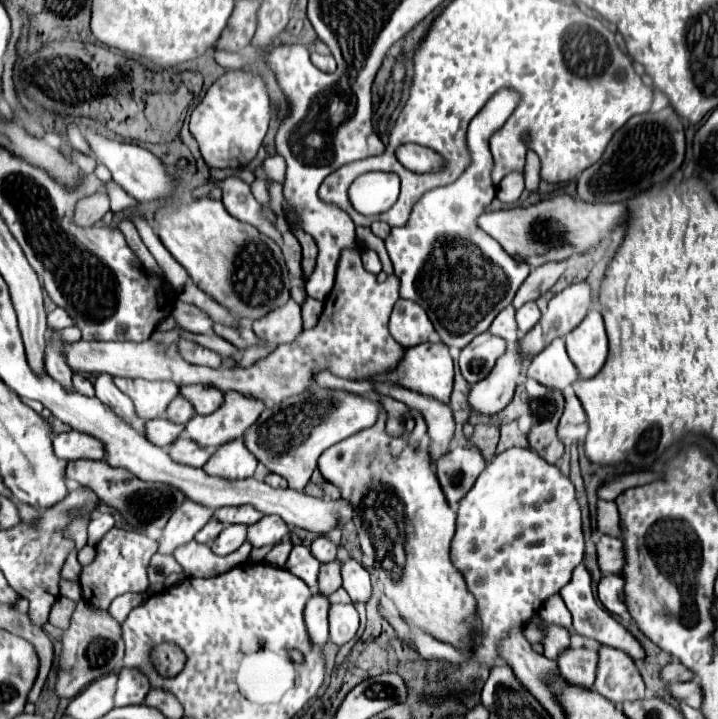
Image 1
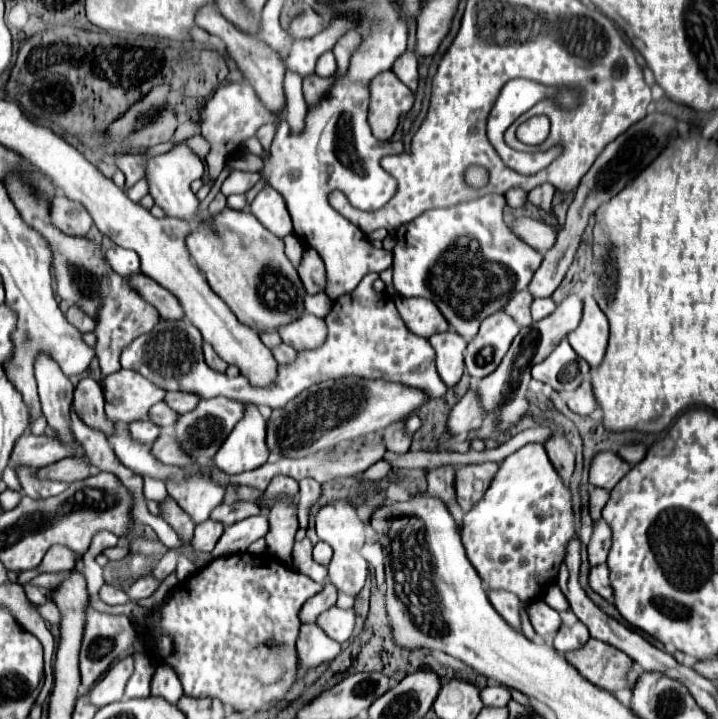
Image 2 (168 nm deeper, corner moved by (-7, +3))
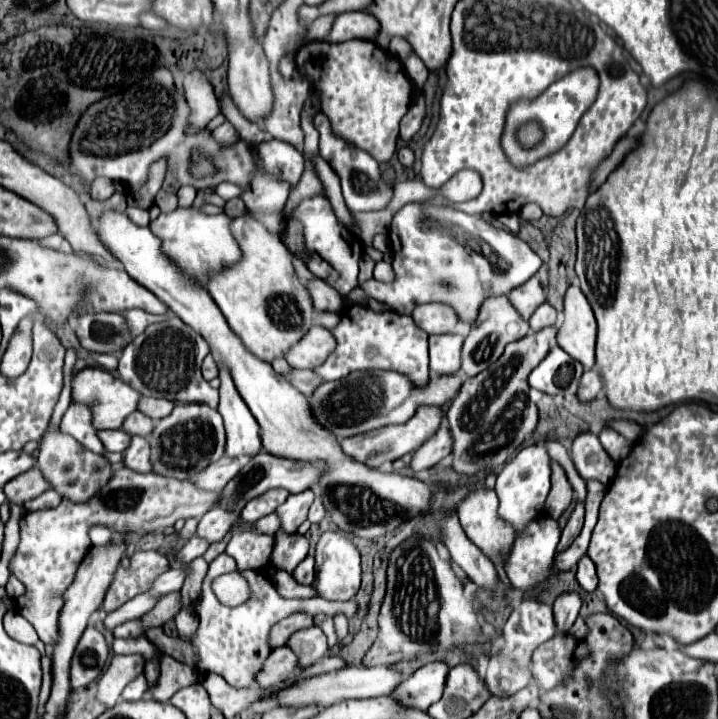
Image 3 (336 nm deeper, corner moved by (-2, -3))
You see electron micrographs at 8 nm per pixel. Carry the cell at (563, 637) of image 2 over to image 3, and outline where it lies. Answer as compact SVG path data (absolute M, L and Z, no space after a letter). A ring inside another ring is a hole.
M563 593L553 603L553 615L555 615L555 627L557 635L567 635L571 631L571 625L575 623L581 607L581 597L577 593Z

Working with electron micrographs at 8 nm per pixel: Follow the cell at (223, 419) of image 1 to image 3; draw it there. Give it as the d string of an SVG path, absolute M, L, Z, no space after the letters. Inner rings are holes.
M199 403L175 405L171 415L157 421L153 433L147 439L151 443L153 473L175 477L175 479L187 479L189 471L193 469L193 461L195 461L195 473L197 473L207 465L219 461L225 451L225 429L223 429L223 419L219 411Z

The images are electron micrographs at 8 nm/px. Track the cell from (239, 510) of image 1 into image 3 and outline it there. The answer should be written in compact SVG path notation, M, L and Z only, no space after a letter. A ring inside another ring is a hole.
M221 507L217 509L211 509L209 513L205 513L201 519L199 519L199 527L197 527L197 535L207 539L209 543L215 543L215 541L221 541L229 529L239 521L239 513L235 511L225 511Z

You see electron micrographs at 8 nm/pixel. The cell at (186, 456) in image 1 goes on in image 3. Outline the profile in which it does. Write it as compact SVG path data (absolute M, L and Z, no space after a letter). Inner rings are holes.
M133 437L125 455L125 467L131 467L137 473L151 471L151 445L147 445L145 437Z

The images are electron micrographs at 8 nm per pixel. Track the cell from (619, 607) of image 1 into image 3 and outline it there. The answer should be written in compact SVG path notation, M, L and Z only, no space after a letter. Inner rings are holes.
M583 557L577 565L577 581L581 585L583 591L593 593L597 589L597 573L595 573L595 565L589 557Z

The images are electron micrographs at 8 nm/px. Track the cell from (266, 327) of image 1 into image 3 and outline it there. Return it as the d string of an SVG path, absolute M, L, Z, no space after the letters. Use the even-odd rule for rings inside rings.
M313 325L303 339L299 339L289 351L287 351L287 363L297 369L315 369L319 363L323 363L331 349L335 349L333 335L319 325Z

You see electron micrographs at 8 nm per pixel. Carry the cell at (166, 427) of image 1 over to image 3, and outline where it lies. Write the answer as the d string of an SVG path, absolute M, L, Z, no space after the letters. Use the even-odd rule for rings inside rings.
M123 429L99 431L99 437L101 437L103 445L109 451L115 451L115 453L123 453L123 449L127 449L127 445L131 443L131 435L129 433L123 433Z

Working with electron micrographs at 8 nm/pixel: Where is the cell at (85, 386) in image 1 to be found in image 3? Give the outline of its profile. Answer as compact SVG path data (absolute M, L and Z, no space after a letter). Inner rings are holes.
M73 401L61 419L61 429L75 437L83 447L97 455L105 455L103 441L99 441L99 429L93 425L93 411L89 405Z

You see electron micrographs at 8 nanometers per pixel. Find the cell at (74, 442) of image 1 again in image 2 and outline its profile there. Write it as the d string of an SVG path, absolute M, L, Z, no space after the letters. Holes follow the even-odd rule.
M22 435L14 449L12 449L12 467L18 469L18 467L32 467L32 465L38 465L38 467L44 467L44 465L50 465L50 463L56 463L60 461L62 457L68 457L70 451L58 443L56 437L46 437L46 435Z

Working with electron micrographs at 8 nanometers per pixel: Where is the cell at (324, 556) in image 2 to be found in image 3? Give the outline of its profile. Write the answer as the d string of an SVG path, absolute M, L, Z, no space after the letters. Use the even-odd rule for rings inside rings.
M307 555L295 569L293 577L303 583L303 585L311 585L315 581L315 557L313 555Z

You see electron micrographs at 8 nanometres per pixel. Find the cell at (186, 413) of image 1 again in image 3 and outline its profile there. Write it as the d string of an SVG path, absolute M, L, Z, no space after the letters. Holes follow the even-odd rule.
M139 411L131 413L123 423L123 429L129 435L141 435L141 437L149 437L153 427L155 427L155 421L151 417L147 417L145 413L139 413Z

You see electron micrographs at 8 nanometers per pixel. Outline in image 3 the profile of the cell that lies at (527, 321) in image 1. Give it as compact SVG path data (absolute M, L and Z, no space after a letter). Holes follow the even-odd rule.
M543 303L535 309L535 313L531 315L529 319L529 325L531 325L531 331L539 331L543 327L549 327L549 325L555 325L557 321L557 311L549 305L549 303Z

